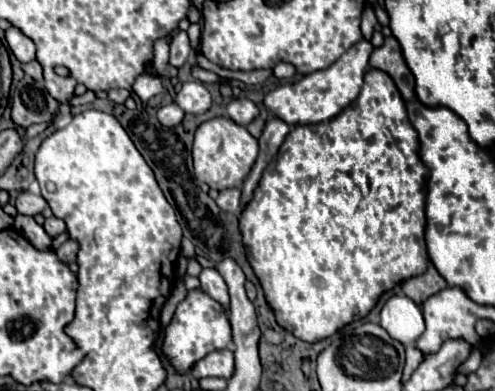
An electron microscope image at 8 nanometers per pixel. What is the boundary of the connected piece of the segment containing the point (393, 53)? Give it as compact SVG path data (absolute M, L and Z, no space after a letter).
M386 37L384 45L374 49L374 53L370 55L370 67L388 73L394 79L396 87L400 89L404 101L414 97L414 75L404 61L404 55L396 37Z

